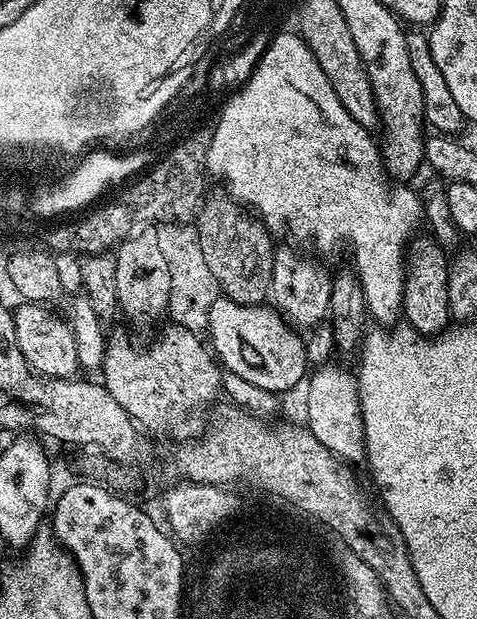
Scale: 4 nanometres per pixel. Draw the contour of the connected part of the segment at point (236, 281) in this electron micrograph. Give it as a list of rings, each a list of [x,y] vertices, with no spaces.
[[[209,195],[201,203],[196,217],[196,234],[202,246],[202,258],[207,275],[218,285],[219,291],[239,304],[264,304],[272,291],[272,271],[274,270],[274,236],[259,218],[242,204],[237,204],[231,196]]]

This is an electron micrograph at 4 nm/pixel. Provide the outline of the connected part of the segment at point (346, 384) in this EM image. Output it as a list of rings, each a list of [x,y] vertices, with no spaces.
[[[334,363],[321,364],[307,377],[306,427],[312,431],[314,438],[318,438],[318,442],[322,442],[322,446],[326,446],[326,450],[334,453],[339,460],[343,460],[349,466],[363,465],[366,460],[366,442],[364,419],[360,409],[360,381],[353,373],[351,376],[342,365]]]

